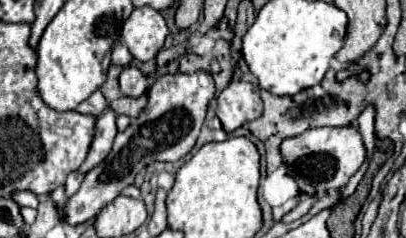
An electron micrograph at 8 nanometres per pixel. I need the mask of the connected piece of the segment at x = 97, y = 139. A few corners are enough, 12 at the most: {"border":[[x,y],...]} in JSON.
{"border":[[106,109],[96,121],[96,135],[82,175],[100,165],[116,137],[116,113]]}

